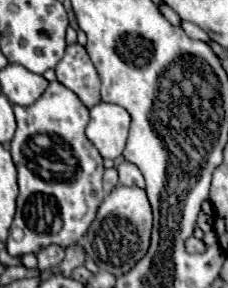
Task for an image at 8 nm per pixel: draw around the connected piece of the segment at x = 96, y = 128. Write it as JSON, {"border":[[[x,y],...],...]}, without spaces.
{"border":[[[99,102],[91,108],[91,122],[87,126],[87,138],[95,144],[103,158],[115,160],[123,154],[131,116],[125,108],[109,102]]]}

